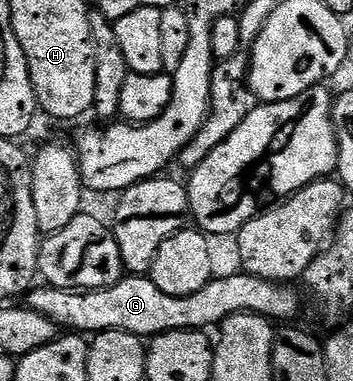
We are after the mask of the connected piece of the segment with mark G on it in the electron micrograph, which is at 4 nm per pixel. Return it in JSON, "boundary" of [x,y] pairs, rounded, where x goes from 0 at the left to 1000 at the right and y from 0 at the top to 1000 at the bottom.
{"boundary":[[[691,711],[669,714],[652,727],[606,724],[586,753],[575,753],[575,764],[516,780],[450,764],[450,753],[439,753],[419,722],[357,722],[314,753],[249,764],[93,753],[76,772],[76,801],[79,808],[110,816],[110,827],[133,827],[133,837],[218,879],[360,869],[402,890],[431,890],[453,874],[521,864],[592,869],[601,853],[603,861],[623,856],[629,843],[669,822],[720,822],[759,832],[776,848],[827,845],[819,840],[853,811],[853,780],[830,761],[827,745],[734,732]]]}

